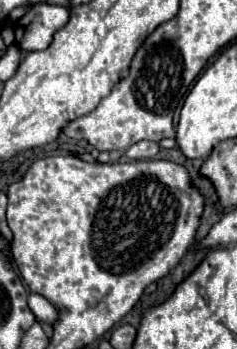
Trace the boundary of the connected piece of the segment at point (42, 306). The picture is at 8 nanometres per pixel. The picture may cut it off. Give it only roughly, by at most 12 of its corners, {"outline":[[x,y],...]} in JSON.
{"outline":[[29,295],[37,321],[53,323],[57,309],[43,295]]}

